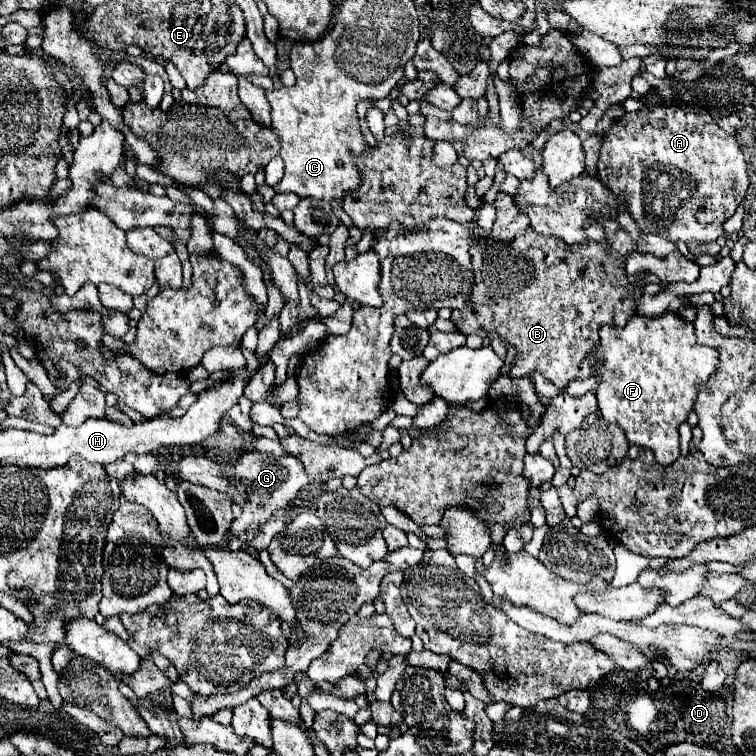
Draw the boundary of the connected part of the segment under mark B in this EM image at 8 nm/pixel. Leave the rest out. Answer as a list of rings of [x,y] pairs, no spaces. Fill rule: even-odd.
[[[532,228],[518,234],[512,242],[490,242],[486,248],[472,248],[472,270],[474,270],[474,288],[470,292],[472,304],[452,310],[452,322],[462,334],[478,334],[486,338],[488,334],[498,334],[508,340],[516,350],[516,358],[510,366],[510,376],[522,378],[534,372],[540,372],[554,386],[564,390],[576,378],[590,378],[594,368],[602,368],[602,360],[596,358],[590,362],[596,346],[600,344],[598,330],[604,324],[628,322],[636,314],[636,302],[632,298],[632,284],[626,280],[624,260],[632,252],[648,252],[658,258],[666,258],[676,246],[670,240],[660,236],[644,234],[640,240],[632,240],[622,228],[616,234],[604,234],[602,242],[584,242],[584,244],[564,244],[556,238],[536,236]],[[504,272],[512,272],[504,280]]]

